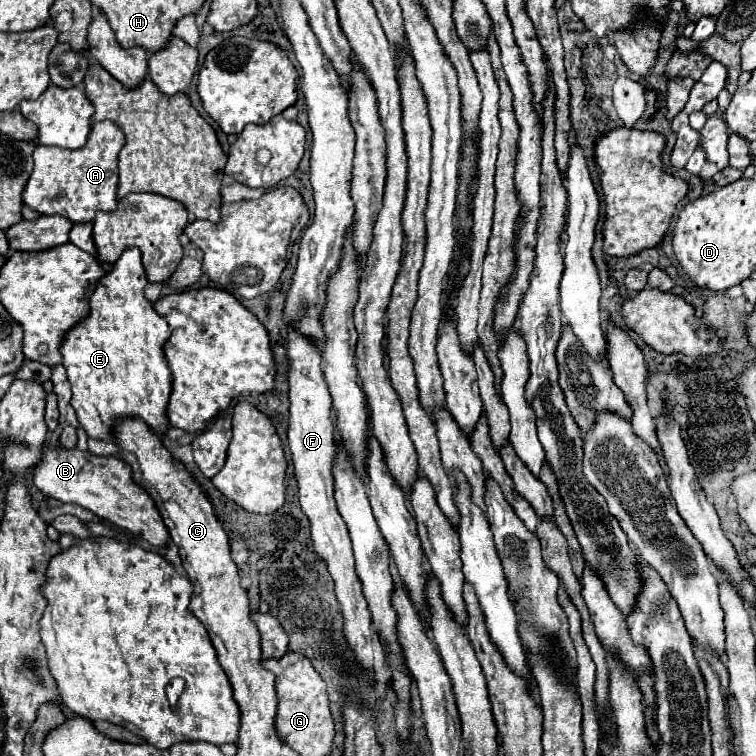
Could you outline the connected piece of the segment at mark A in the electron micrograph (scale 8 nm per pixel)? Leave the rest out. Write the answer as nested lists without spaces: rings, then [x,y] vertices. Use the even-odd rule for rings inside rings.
[[[111,121],[93,123],[87,145],[77,151],[37,145],[33,151],[35,167],[23,191],[25,205],[41,215],[61,215],[73,223],[89,223],[95,219],[97,211],[115,211],[119,183],[117,157],[123,145],[123,131]]]

